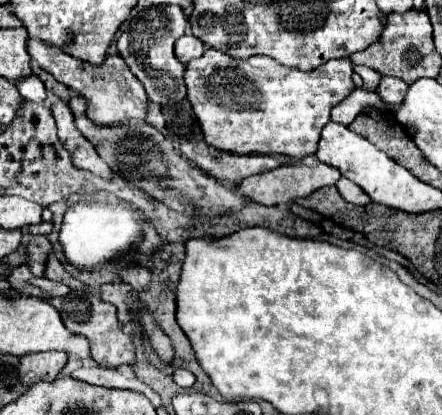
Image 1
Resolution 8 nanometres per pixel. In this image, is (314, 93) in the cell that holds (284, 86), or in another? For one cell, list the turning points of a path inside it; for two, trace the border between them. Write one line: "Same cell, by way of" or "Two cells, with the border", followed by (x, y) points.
Same cell, by way of (304, 80)

